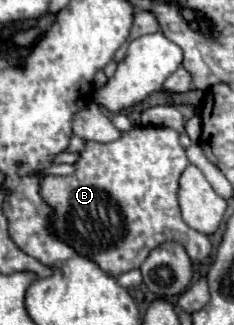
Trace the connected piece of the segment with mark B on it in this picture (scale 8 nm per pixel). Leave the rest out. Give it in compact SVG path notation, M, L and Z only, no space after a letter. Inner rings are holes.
M134 126L130 132L124 132L120 140L110 144L88 142L80 152L76 172L72 176L46 176L40 188L40 194L54 208L54 228L56 234L76 248L76 252L94 260L102 270L112 276L120 276L132 268L140 268L146 256L160 246L162 242L174 240L186 246L188 256L194 264L200 264L212 252L212 242L208 234L192 230L180 216L176 190L180 172L188 166L184 148L178 142L178 132L172 128L154 128L154 126Z

